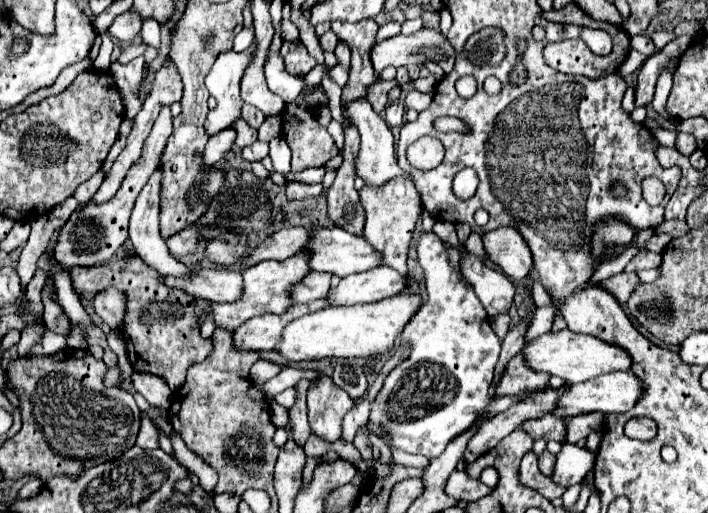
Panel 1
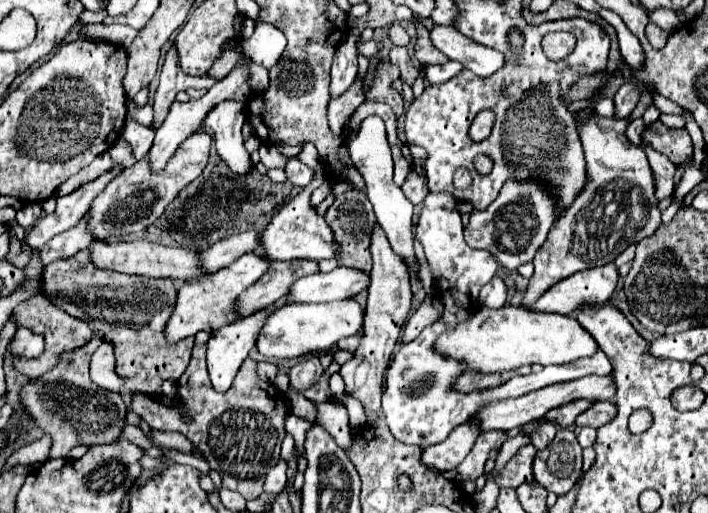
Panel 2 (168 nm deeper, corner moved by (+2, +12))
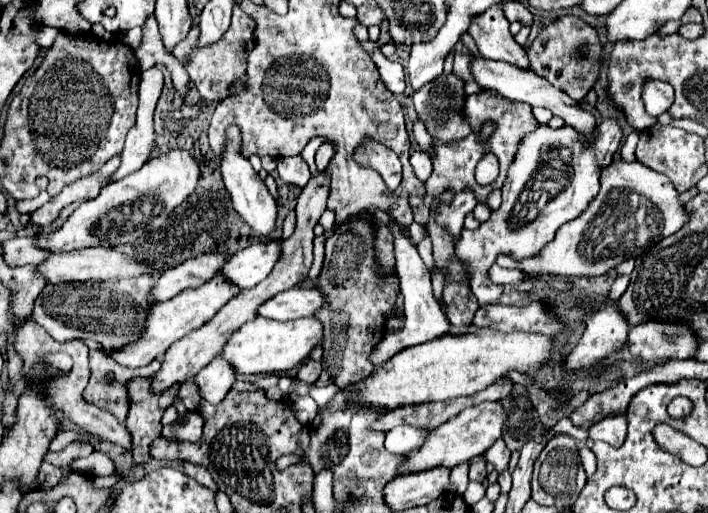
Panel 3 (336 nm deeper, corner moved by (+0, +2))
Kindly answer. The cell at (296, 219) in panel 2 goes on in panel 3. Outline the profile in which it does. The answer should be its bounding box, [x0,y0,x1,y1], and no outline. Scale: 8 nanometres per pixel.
[220,238,282,290]

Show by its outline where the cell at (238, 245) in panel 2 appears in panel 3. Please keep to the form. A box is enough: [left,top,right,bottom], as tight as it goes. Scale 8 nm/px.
[150,254,228,302]

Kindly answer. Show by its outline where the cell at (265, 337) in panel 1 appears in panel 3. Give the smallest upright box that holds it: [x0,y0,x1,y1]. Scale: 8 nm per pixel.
[196,356,236,404]

